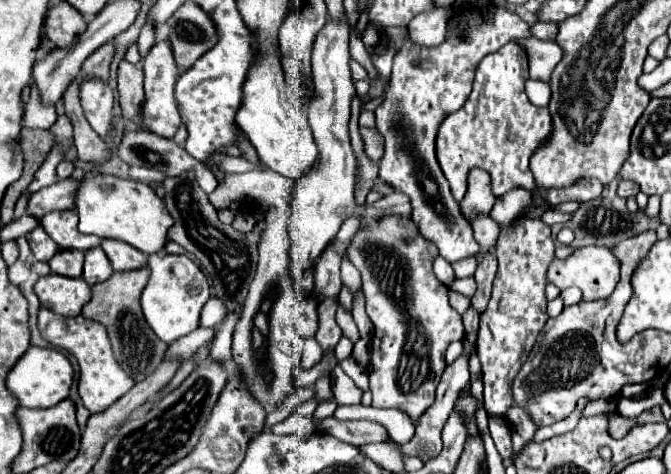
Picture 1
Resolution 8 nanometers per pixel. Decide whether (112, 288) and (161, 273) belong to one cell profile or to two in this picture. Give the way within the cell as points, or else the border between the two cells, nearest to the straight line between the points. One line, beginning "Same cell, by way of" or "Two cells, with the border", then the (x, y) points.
Two cells, with the border (147, 265), (150, 267), (151, 274), (141, 295), (141, 309), (146, 322), (154, 331), (155, 337), (169, 345)

